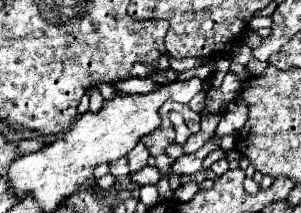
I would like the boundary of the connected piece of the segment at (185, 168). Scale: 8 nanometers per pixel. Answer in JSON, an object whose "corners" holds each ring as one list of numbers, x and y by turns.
{"corners":[[208,140,198,152,194,152,194,154,186,154,186,156,178,158,178,160,174,162,174,166,172,166,172,174,188,176,188,174,198,172,198,170,202,168,202,160,206,158,206,154,208,154,210,150,216,150,216,148,218,148,216,140]]}

